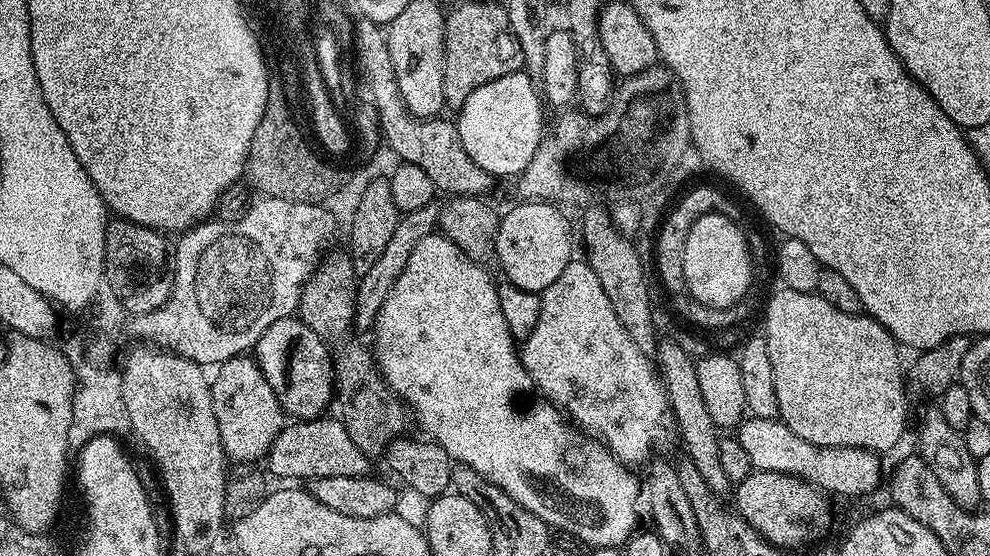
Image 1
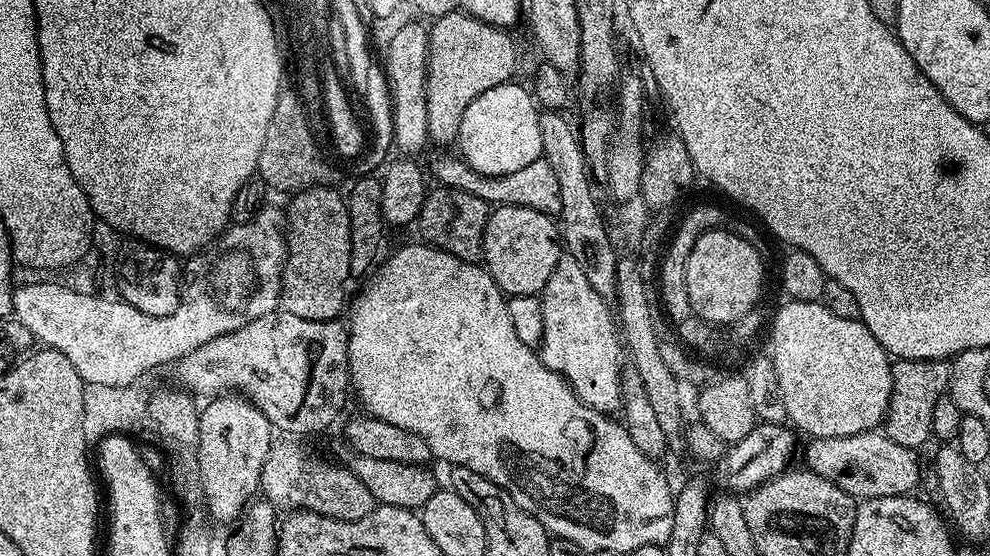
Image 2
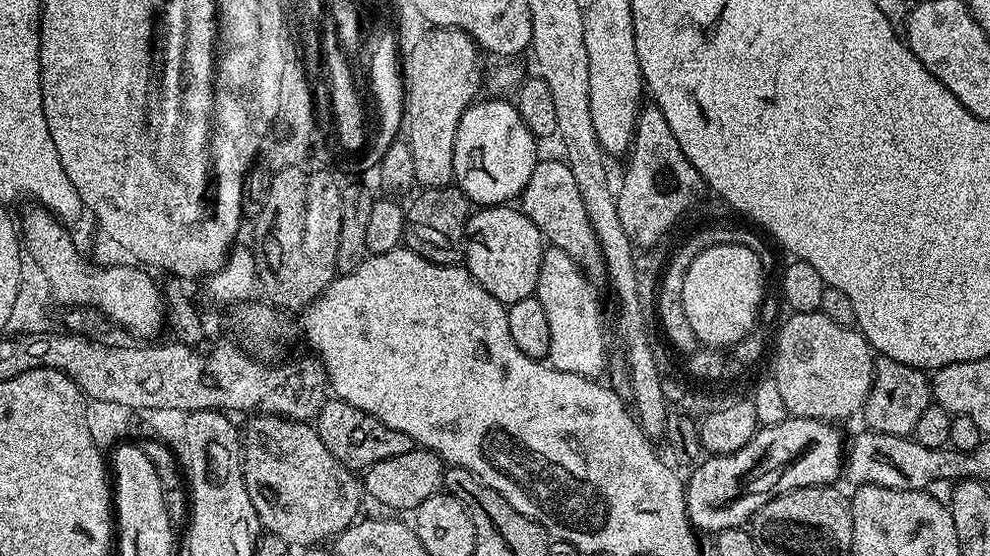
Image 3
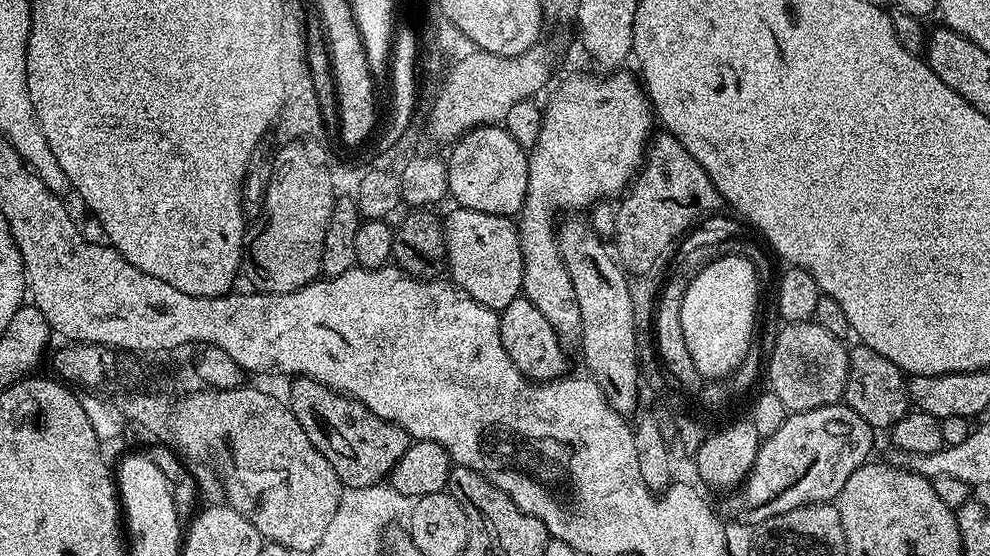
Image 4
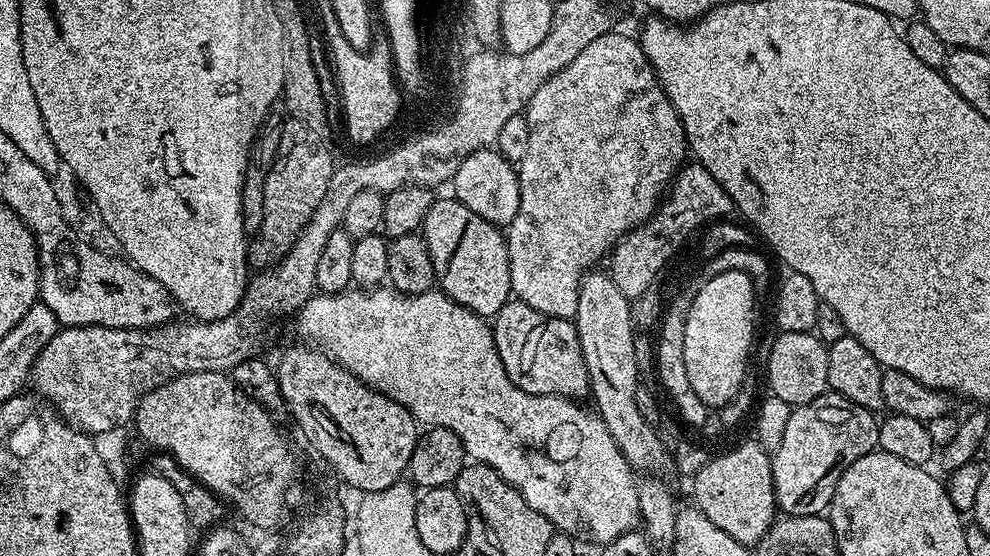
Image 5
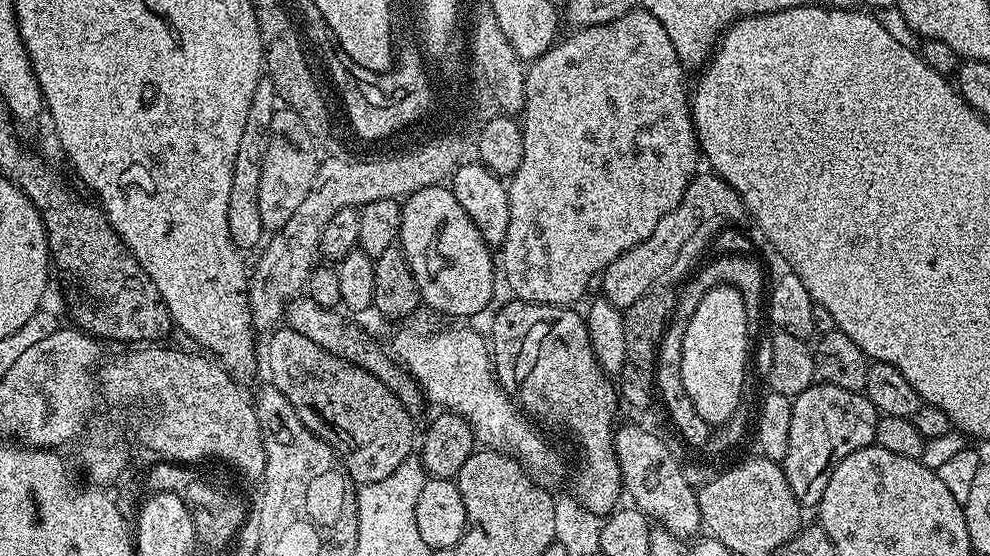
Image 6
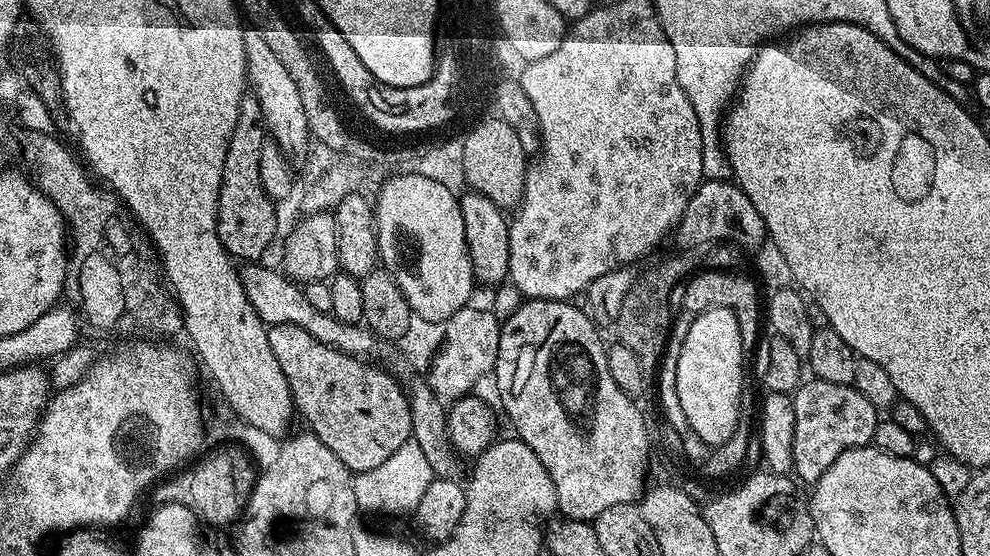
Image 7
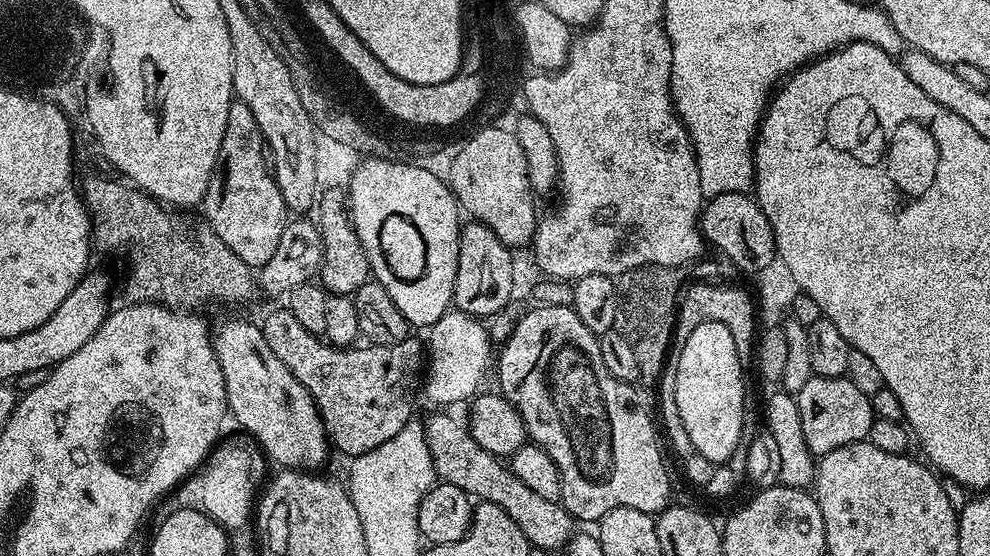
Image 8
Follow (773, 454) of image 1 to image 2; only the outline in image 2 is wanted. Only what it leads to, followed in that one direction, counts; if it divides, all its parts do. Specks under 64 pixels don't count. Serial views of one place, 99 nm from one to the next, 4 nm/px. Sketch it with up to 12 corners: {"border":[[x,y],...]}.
{"border":[[883,431],[816,438],[807,467],[860,500],[915,493],[920,460]]}

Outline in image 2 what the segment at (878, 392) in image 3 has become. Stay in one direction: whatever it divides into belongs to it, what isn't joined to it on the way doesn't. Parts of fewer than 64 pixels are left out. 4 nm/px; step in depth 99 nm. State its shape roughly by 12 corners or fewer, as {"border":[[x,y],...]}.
{"border":[[896,360],[882,431],[920,450],[948,360]]}

